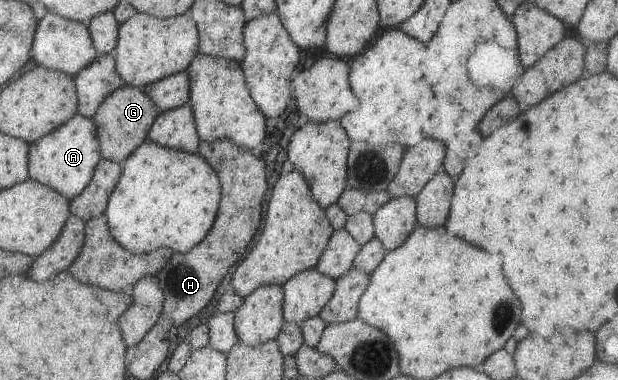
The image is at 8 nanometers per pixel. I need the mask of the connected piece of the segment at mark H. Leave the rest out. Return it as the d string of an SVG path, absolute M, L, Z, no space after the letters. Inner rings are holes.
M229 139L200 141L199 154L212 165L220 179L220 206L208 234L191 251L174 253L169 264L158 274L166 294L163 318L177 327L195 316L213 298L219 280L247 250L261 224L261 202L267 190L261 155L255 156Z

